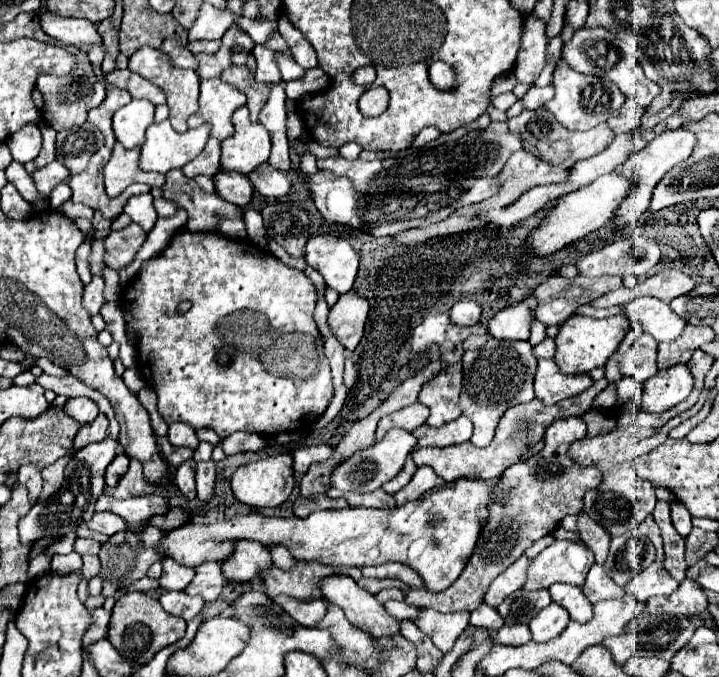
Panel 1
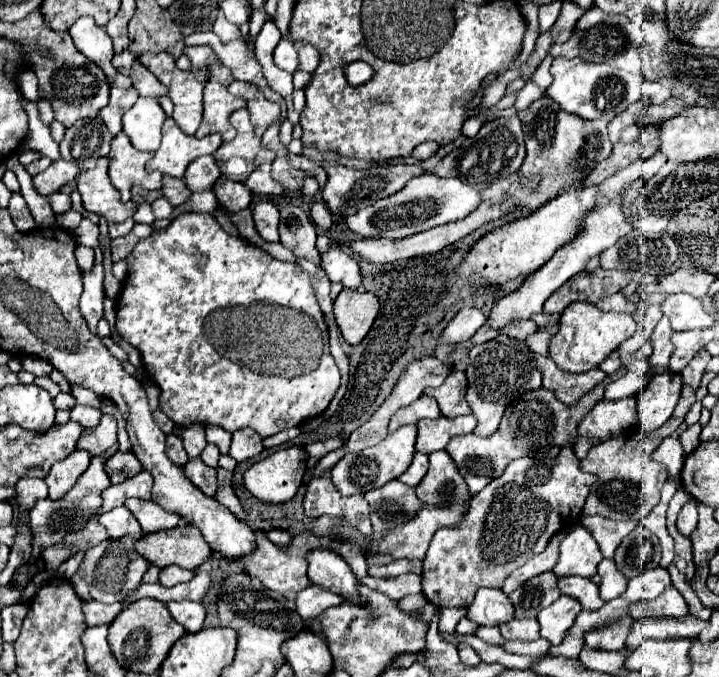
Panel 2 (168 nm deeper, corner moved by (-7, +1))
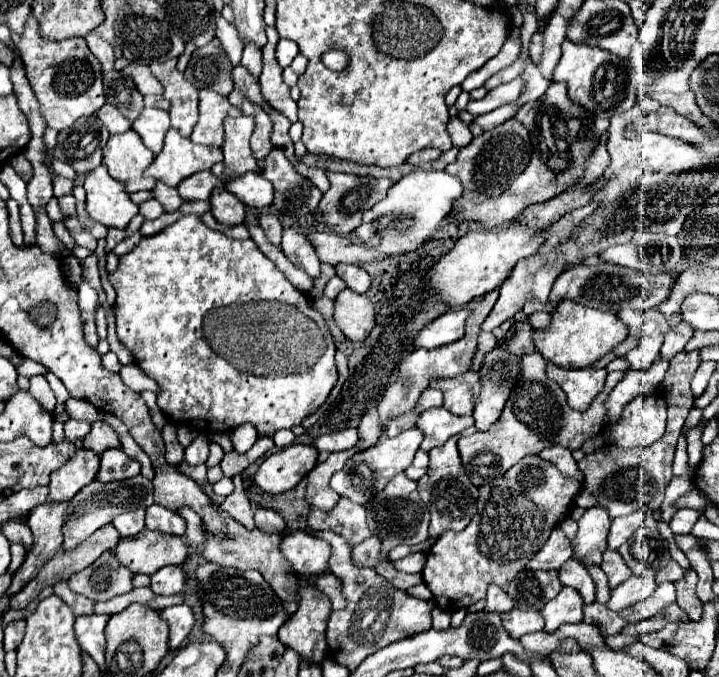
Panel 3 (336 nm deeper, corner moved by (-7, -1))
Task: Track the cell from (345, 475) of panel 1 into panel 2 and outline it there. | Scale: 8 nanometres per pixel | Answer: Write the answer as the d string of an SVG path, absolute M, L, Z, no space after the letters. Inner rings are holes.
M403 426L399 428L397 432L389 434L385 440L381 440L379 444L371 446L371 448L365 448L363 452L359 454L353 454L349 452L347 456L343 456L331 470L331 478L333 478L333 484L337 486L337 490L343 494L343 496L349 496L349 494L363 494L371 488L381 488L383 484L395 480L399 474L403 474L407 470L407 466L411 464L413 460L413 454L415 454L415 438L417 438L417 426Z

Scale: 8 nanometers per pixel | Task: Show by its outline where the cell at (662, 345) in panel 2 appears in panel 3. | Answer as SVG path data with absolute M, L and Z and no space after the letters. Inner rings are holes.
M685 322L671 326L671 330L665 334L665 342L661 346L661 356L663 358L673 358L677 352L681 352L685 348L685 344L693 338L693 328L687 326Z

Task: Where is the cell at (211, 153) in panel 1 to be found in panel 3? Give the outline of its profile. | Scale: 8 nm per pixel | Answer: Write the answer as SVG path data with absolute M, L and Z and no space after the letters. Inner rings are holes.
M207 170L207 172L197 172L189 178L185 178L177 186L177 190L183 200L209 200L209 194L213 192L213 188L219 188L219 186L223 186L223 180L213 176Z

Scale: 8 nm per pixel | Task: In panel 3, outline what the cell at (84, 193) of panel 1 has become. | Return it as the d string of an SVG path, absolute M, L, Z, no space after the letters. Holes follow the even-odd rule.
M103 164L85 176L83 188L87 190L89 216L107 228L123 230L131 218L139 214L139 208L125 192L123 182L111 178Z

